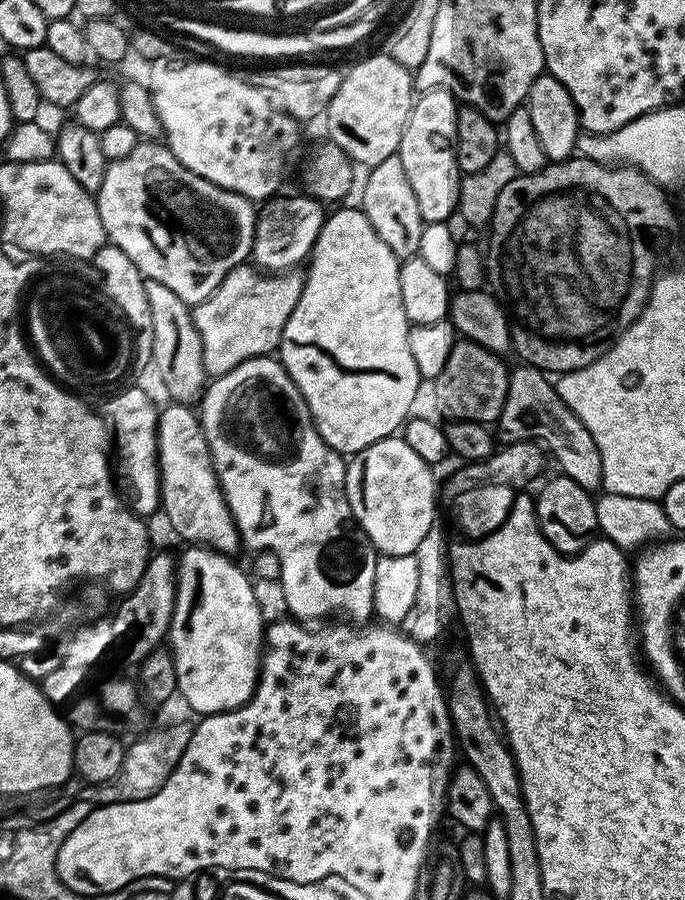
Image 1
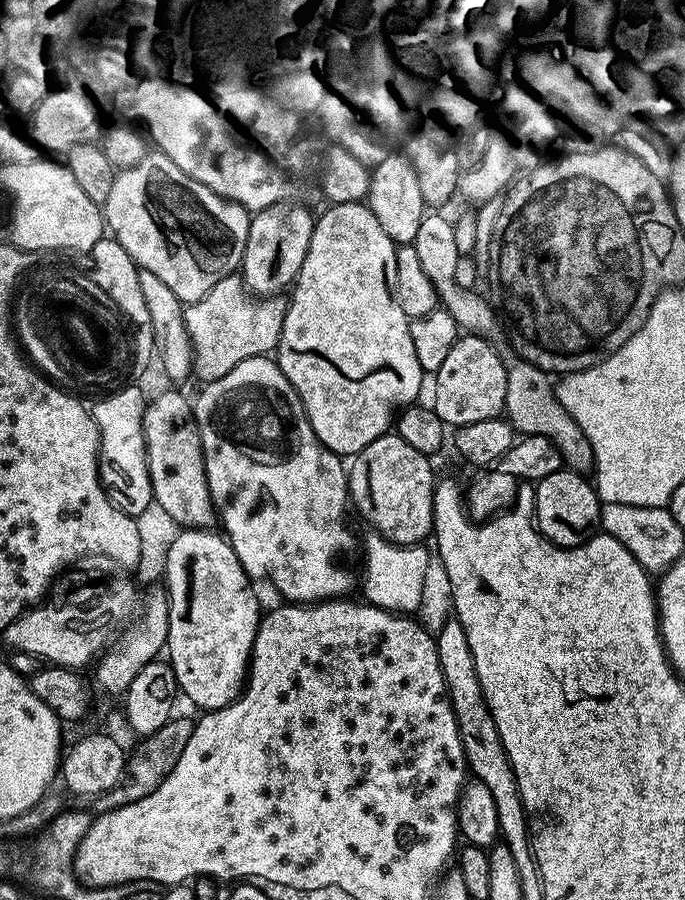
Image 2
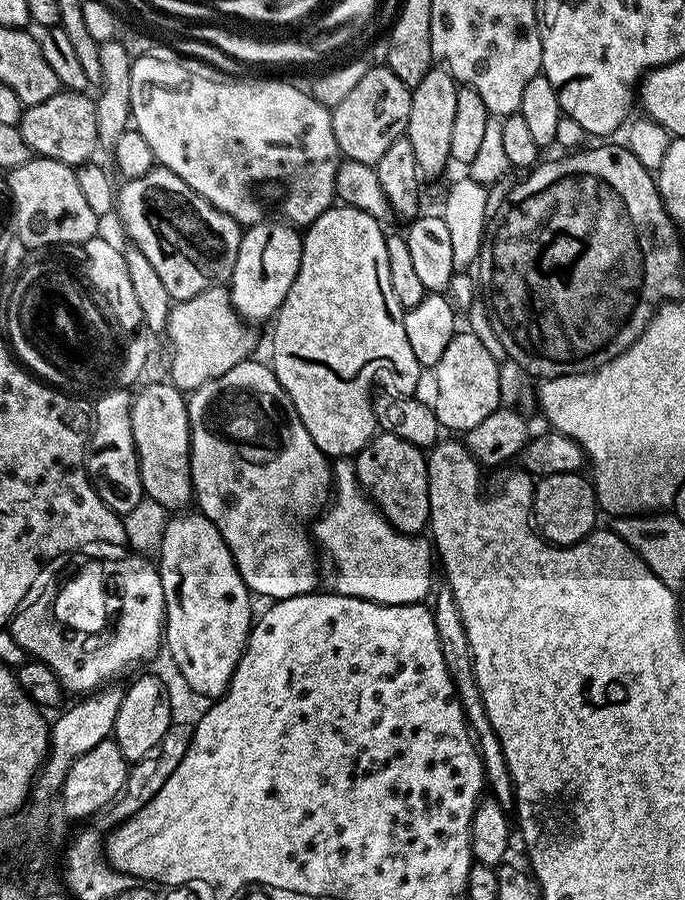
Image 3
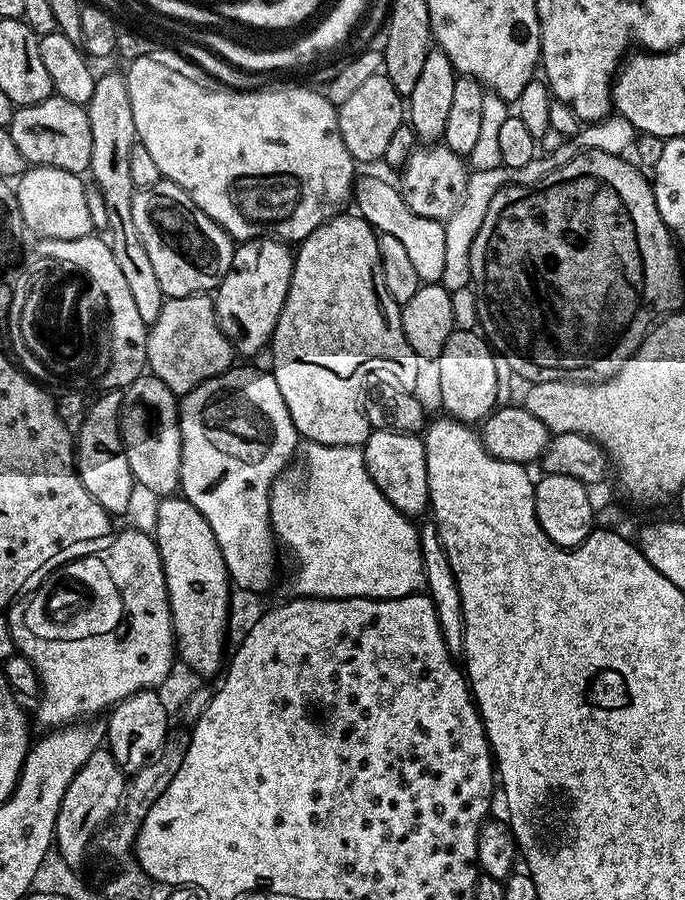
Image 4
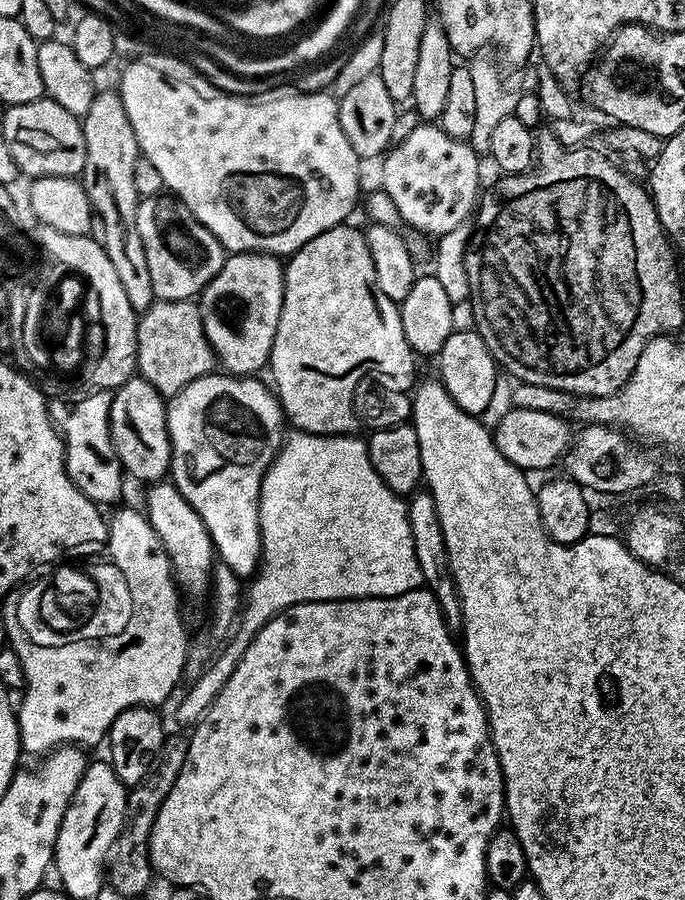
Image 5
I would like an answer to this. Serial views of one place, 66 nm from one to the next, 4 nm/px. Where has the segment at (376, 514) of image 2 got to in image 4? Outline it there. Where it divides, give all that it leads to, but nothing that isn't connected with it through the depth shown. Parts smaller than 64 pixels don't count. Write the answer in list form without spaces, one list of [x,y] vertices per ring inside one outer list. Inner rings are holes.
[[[390,430],[369,431],[368,440],[362,445],[366,470],[374,478],[374,486],[390,498],[390,502],[404,516],[416,518],[420,511],[429,507],[428,479],[426,478],[426,450],[419,435]]]

